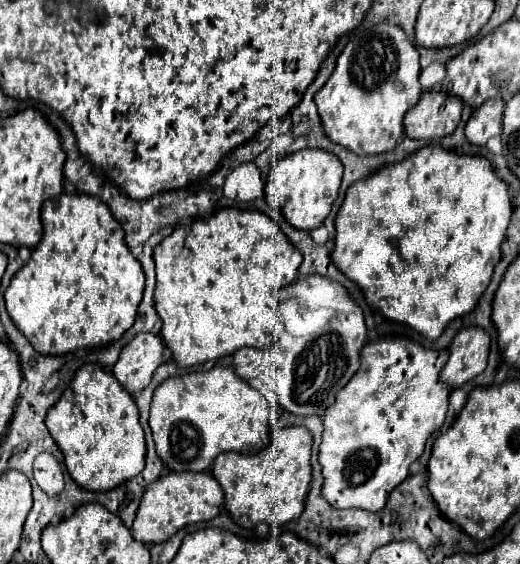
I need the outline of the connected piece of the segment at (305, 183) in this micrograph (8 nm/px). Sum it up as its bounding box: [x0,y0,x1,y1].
[264,149,342,231]

